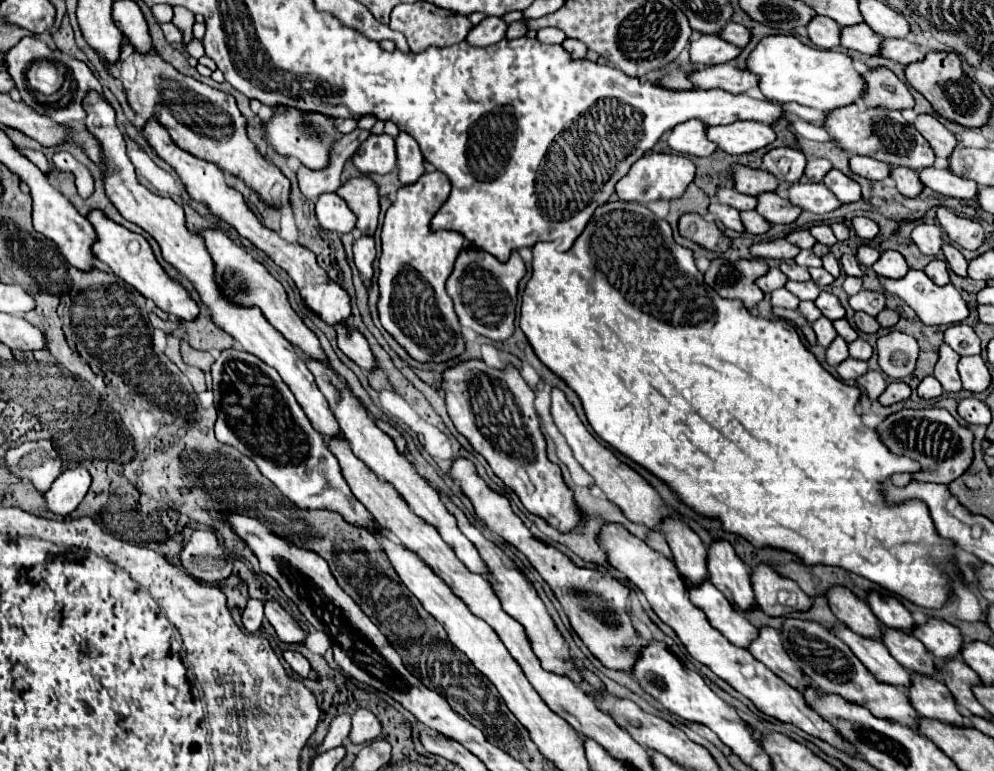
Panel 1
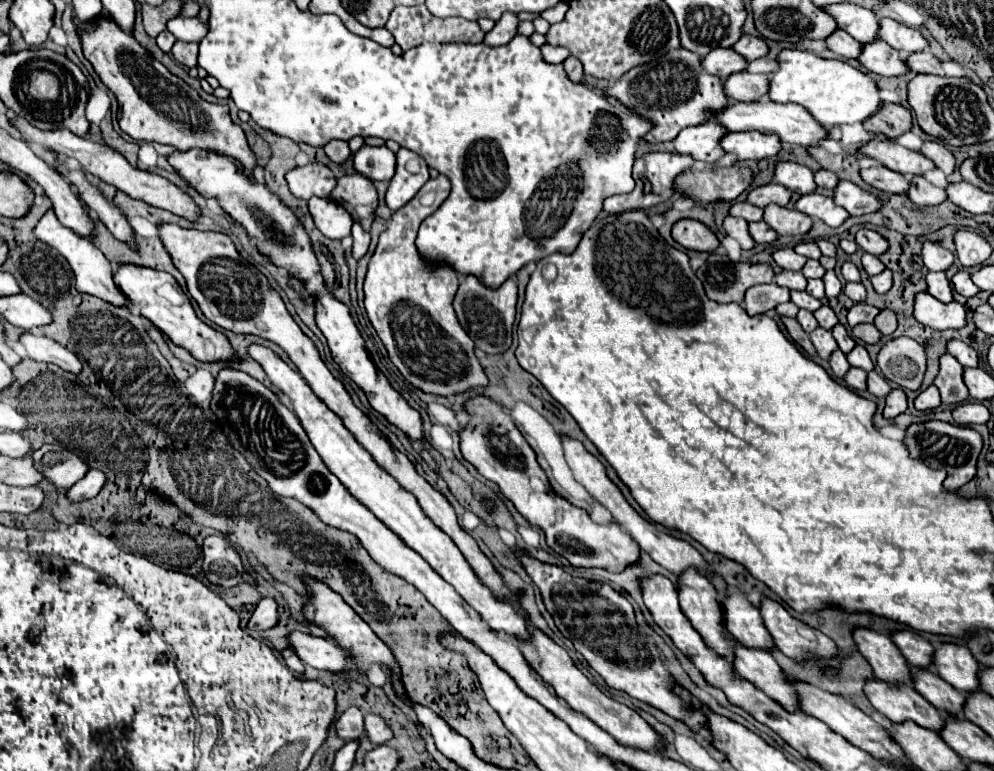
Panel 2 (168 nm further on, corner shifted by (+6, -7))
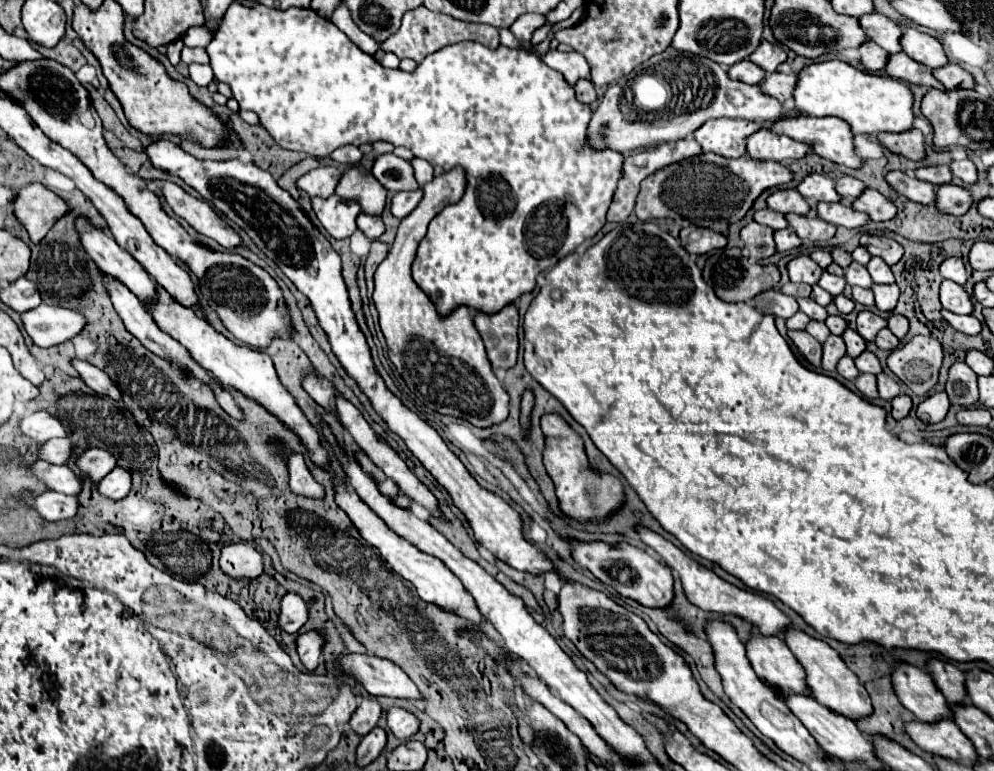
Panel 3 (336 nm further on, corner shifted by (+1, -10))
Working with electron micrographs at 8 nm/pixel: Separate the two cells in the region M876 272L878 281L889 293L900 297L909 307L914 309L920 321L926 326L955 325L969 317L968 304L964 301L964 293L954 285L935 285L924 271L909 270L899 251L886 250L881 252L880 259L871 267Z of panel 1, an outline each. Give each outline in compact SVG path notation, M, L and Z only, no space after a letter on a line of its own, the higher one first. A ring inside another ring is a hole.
M893 250L881 252L880 259L871 268L877 276L887 278L887 280L902 279L909 270L908 264L903 260L903 255Z
M908 270L907 275L902 279L887 280L887 278L878 277L878 281L889 293L897 295L909 307L912 307L920 321L926 326L951 326L963 322L970 315L968 304L964 301L964 293L957 290L952 284L935 285L924 271Z

